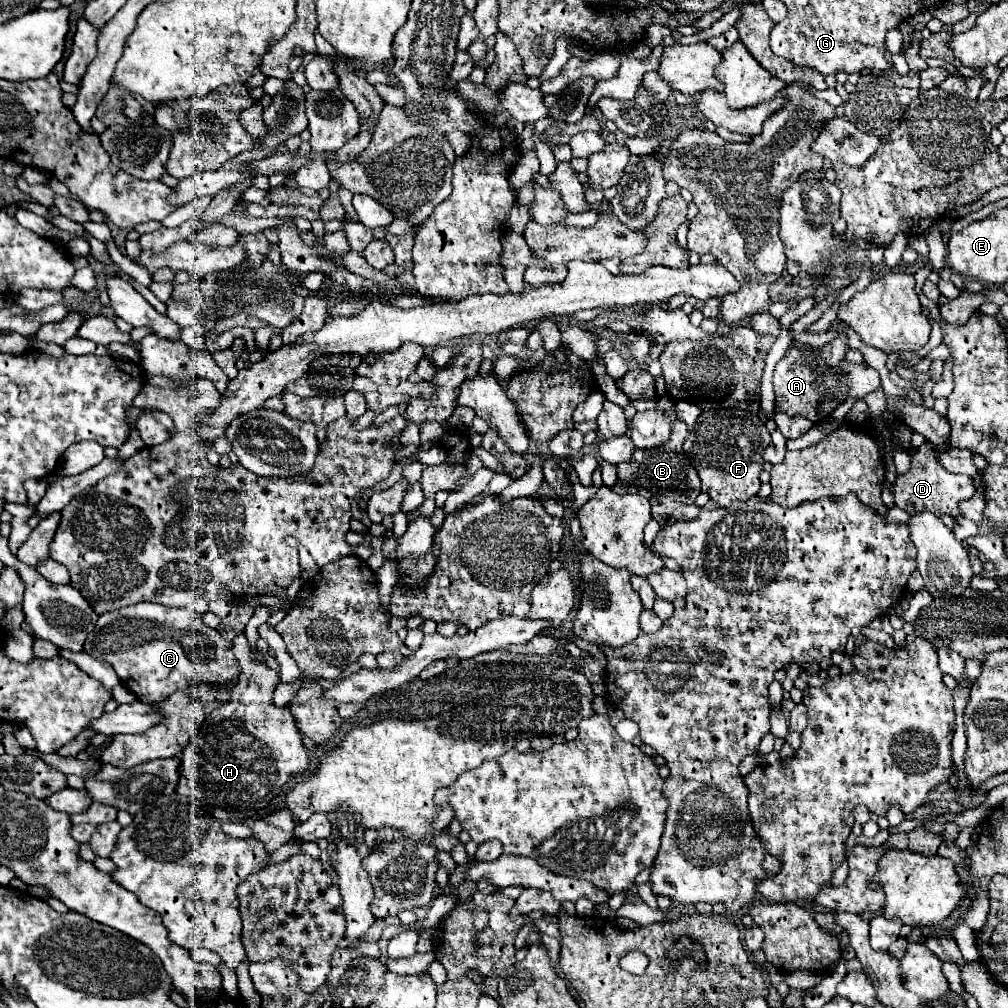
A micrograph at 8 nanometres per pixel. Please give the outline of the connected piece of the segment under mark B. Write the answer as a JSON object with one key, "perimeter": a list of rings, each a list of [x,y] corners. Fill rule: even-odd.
{"perimeter":[[[676,420],[672,426],[672,434],[670,440],[656,446],[656,448],[636,448],[632,454],[632,460],[628,460],[628,464],[618,464],[618,480],[622,482],[634,482],[640,488],[648,488],[648,492],[666,496],[670,500],[682,502],[682,504],[694,504],[696,496],[700,494],[700,478],[696,468],[690,464],[682,444],[688,438],[688,426],[682,420]]]}

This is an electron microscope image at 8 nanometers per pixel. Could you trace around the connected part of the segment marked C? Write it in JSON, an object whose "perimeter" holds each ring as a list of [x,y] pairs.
{"perimeter":[[[140,602],[102,614],[94,632],[86,638],[84,652],[112,664],[122,684],[146,704],[166,700],[172,692],[186,690],[188,684],[220,682],[222,690],[216,694],[214,704],[218,706],[228,700],[226,686],[228,680],[236,676],[236,660],[230,654],[230,642],[224,640],[216,628],[208,628],[202,616],[192,610],[154,602]]]}

